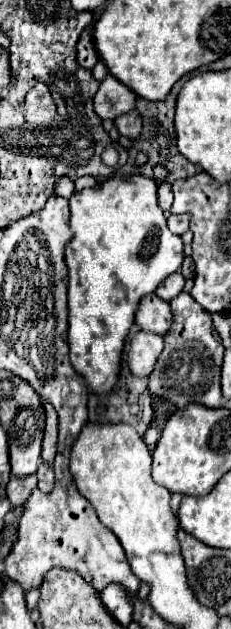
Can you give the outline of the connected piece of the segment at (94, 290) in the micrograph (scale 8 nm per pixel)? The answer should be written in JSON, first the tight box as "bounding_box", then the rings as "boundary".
{"bounding_box":[65,175,185,397],"boundary":[[[143,175],[113,177],[93,189],[73,191],[69,213],[69,227],[73,233],[73,239],[65,247],[65,263],[69,271],[69,359],[73,369],[85,379],[91,393],[101,397],[117,385],[125,339],[135,323],[135,311],[141,299],[155,293],[163,283],[163,277],[181,269],[185,259],[183,241],[167,227],[165,213],[157,201],[157,183]]]}

